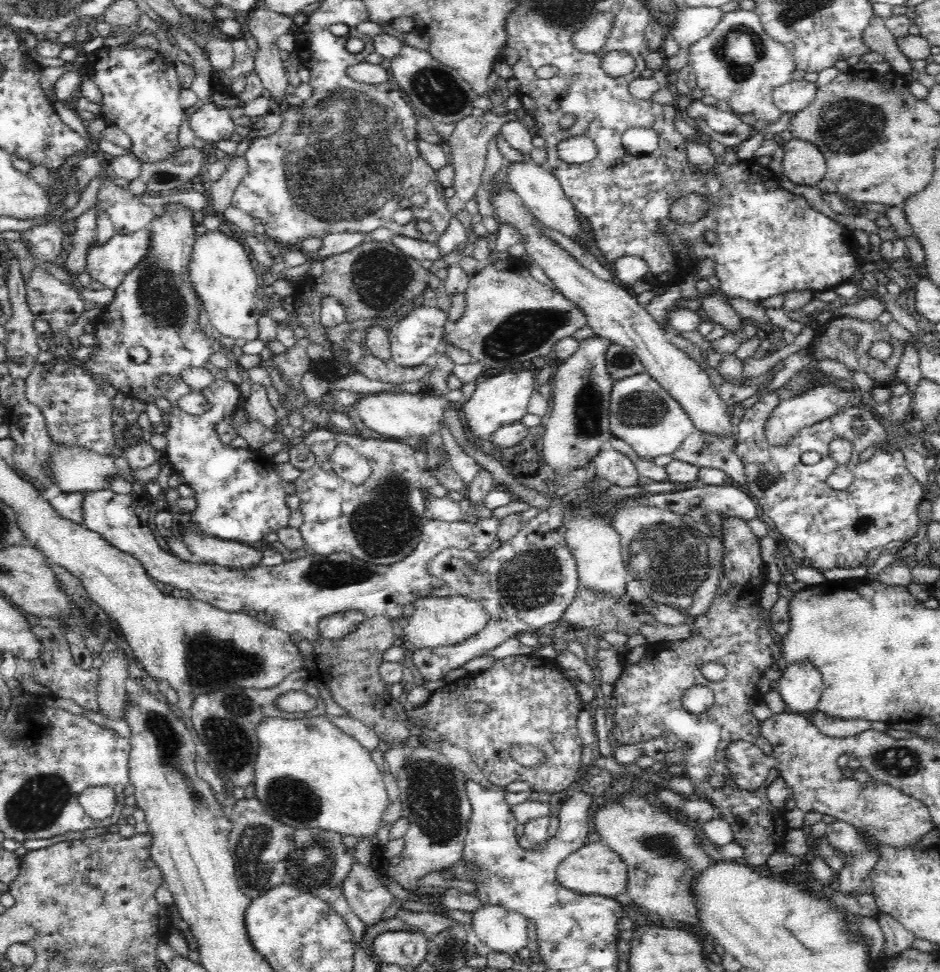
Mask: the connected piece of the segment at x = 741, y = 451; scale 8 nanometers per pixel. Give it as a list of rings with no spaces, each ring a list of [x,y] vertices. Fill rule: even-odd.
[[[771,392],[746,409],[737,425],[737,440],[735,442],[738,442],[738,446],[733,452],[740,457],[743,463],[746,489],[758,498],[760,508],[768,518],[772,518],[777,531],[802,547],[806,563],[821,572],[830,570],[830,568],[856,568],[866,560],[866,555],[872,548],[884,546],[892,540],[894,542],[910,541],[913,536],[916,536],[918,528],[920,528],[918,505],[923,500],[924,491],[921,483],[906,468],[905,455],[898,450],[893,453],[876,449],[873,457],[865,462],[858,457],[860,452],[864,452],[868,447],[882,447],[887,443],[886,431],[880,425],[879,417],[873,410],[846,406],[828,420],[824,419],[810,428],[804,428],[804,430],[792,434],[792,438],[789,438],[788,442],[778,445],[767,442],[767,432],[765,431],[766,422],[770,420],[771,412],[776,406],[778,406],[778,396]],[[856,418],[865,424],[866,432],[862,436],[855,434],[852,429],[852,422]],[[836,438],[846,438],[854,446],[852,458],[846,464],[848,470],[854,475],[854,480],[846,490],[834,490],[827,483],[827,478],[837,467],[837,462],[830,456],[829,449],[832,440]],[[804,452],[818,452],[820,461],[812,465],[805,464],[802,462]]]

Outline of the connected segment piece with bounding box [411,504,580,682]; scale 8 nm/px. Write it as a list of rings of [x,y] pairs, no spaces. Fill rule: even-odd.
[[[558,504],[540,512],[524,523],[516,536],[484,558],[480,559],[474,551],[450,546],[428,562],[428,573],[444,581],[450,587],[451,594],[479,602],[485,608],[488,618],[482,631],[476,636],[470,636],[466,642],[411,652],[412,664],[425,682],[444,680],[448,672],[482,657],[509,638],[524,632],[534,632],[534,628],[542,628],[562,619],[564,610],[577,596],[580,582],[576,559],[572,557],[572,551],[564,539],[564,514],[566,506],[558,508]],[[464,562],[471,562],[471,565],[468,567]]]

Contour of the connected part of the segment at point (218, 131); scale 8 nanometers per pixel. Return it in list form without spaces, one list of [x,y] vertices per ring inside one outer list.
[[[214,102],[200,106],[190,116],[190,127],[201,138],[209,143],[231,141],[236,132],[236,123],[230,117],[229,107],[223,107]]]

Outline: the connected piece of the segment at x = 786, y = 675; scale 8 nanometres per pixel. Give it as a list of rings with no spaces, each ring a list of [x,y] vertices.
[[[811,660],[788,664],[786,669],[777,673],[778,693],[792,713],[809,715],[817,711],[823,694],[823,679]]]

